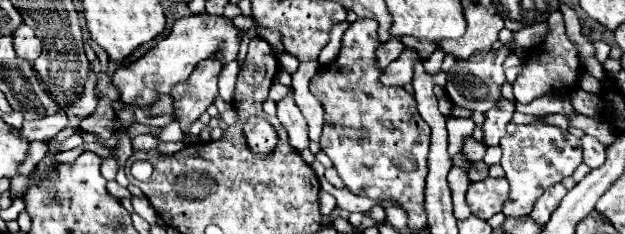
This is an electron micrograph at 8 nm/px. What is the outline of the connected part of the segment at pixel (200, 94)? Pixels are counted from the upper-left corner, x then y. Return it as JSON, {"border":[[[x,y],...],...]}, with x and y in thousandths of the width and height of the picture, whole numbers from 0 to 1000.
{"border":[[[339,239],[320,265],[301,325],[301,342],[285,359],[272,402],[278,419],[278,496],[288,521],[291,564],[298,564],[304,530],[317,513],[336,444],[342,444],[342,419],[349,410],[349,325],[355,291],[358,274]]]}

